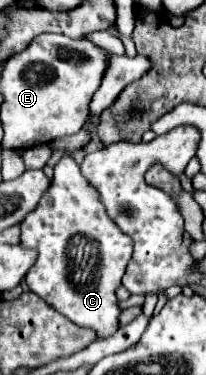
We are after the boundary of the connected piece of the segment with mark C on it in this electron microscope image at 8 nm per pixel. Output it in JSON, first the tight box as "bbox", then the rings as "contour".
{"bbox":[21,157,133,339],"contour":[[[63,157],[39,205],[21,223],[21,245],[37,249],[37,263],[27,273],[27,285],[45,303],[69,317],[75,325],[93,329],[97,339],[119,329],[119,301],[115,291],[133,253],[131,239],[107,217],[97,191],[85,181],[79,165]]]}

